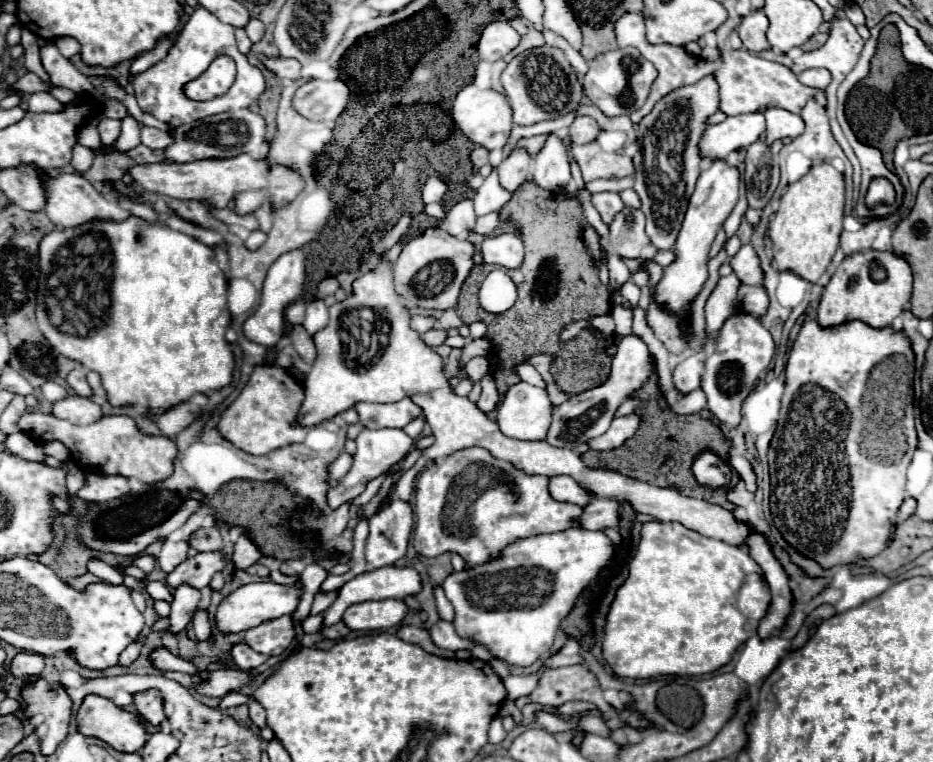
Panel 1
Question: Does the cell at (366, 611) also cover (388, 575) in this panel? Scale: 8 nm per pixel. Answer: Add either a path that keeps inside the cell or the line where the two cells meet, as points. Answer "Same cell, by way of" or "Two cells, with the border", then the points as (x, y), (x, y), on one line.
Two cells, with the border (343, 621), (343, 616), (345, 615), (347, 608), (349, 608), (349, 606), (352, 606), (353, 604), (358, 604), (366, 601), (388, 599), (404, 600)

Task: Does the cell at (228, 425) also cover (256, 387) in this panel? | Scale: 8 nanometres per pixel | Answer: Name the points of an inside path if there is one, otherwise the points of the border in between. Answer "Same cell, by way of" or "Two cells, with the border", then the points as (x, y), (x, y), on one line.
Same cell, by way of (228, 423)

